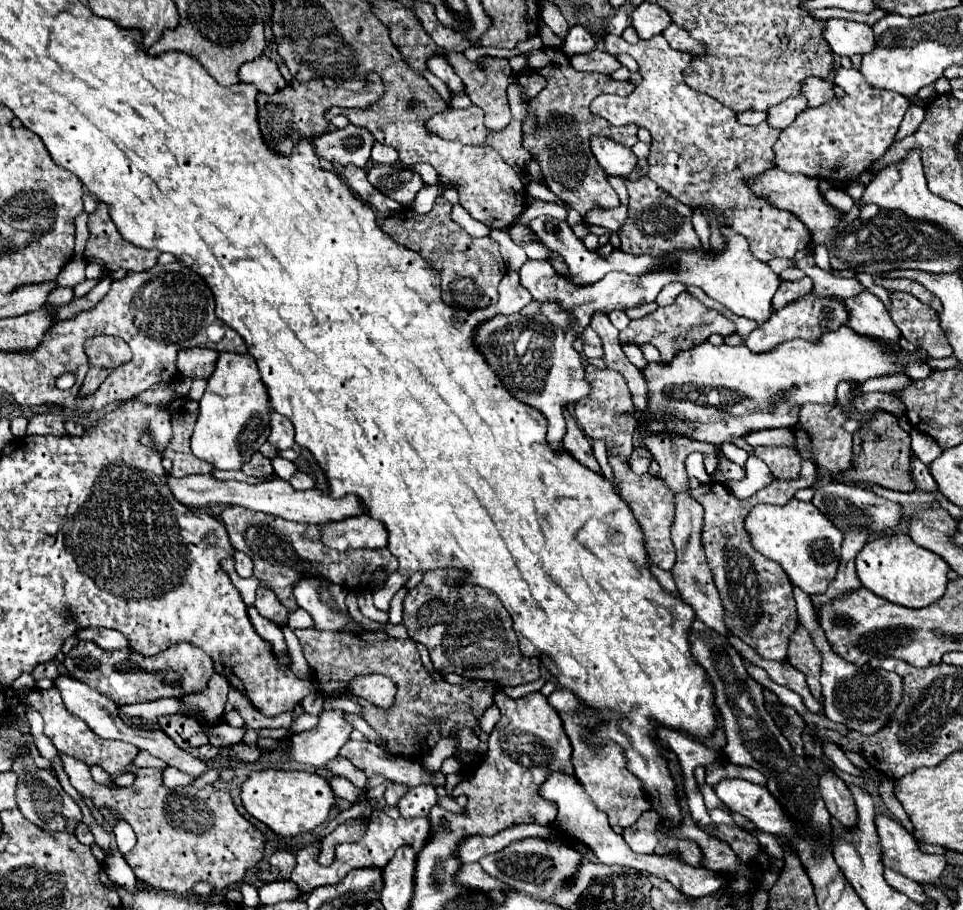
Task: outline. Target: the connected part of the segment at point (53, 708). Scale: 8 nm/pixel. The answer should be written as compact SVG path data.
M30 690L26 702L30 708L34 708L36 712L42 714L44 718L44 734L52 740L52 744L66 756L76 758L88 766L102 766L110 776L118 776L122 774L130 762L136 758L138 748L128 744L128 742L120 742L120 740L104 740L98 734L92 734L92 730L88 730L86 722L80 722L80 718L76 718L74 714L68 714L68 710L64 710L64 702L60 698L60 694L56 694L56 690Z

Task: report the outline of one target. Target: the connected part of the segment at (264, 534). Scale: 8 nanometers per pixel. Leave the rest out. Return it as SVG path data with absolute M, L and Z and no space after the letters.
M228 506L222 512L222 520L234 550L240 550L252 558L254 576L260 582L272 586L272 590L276 590L278 600L284 606L288 606L288 610L298 608L294 598L294 586L304 578L326 578L328 582L338 584L352 594L362 594L368 590L372 592L374 588L372 574L376 570L382 570L386 576L390 576L398 568L398 560L396 556L390 554L388 548L376 548L376 550L356 548L356 550L344 550L344 552L326 548L320 542L316 526L286 522L282 518L262 514L262 512L252 512L242 506L236 506L236 508Z

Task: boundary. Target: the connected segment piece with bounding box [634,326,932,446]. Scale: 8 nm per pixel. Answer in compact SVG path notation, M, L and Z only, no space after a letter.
M842 326L836 332L824 334L824 338L816 344L804 340L790 340L774 346L768 352L752 352L746 346L714 346L710 342L692 346L682 350L672 358L672 362L648 362L642 368L642 376L648 386L648 410L634 410L634 418L638 428L646 428L652 434L674 434L674 436L690 436L700 442L724 444L734 442L736 438L744 438L752 432L770 430L770 428L794 428L798 424L798 412L806 402L818 404L834 404L836 402L836 386L840 380L856 380L866 382L874 376L906 372L914 380L924 380L932 374L932 370L924 364L926 354L918 350L922 360L916 360L910 352L900 350L894 354L892 350L872 342L870 338L860 338L854 334L850 326Z

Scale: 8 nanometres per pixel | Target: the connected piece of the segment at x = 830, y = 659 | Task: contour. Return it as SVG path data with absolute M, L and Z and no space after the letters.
M794 586L794 600L796 600L796 608L798 608L800 626L804 626L810 632L810 638L822 656L820 684L822 684L826 718L830 718L832 722L846 724L848 728L858 730L862 734L874 734L876 730L884 728L884 724L888 722L890 714L894 712L894 708L898 706L900 696L902 696L900 676L896 672L888 672L888 670L872 670L868 664L854 666L854 664L846 662L844 658L840 658L838 654L834 654L824 636L824 630L818 624L816 610L812 608L810 596Z

